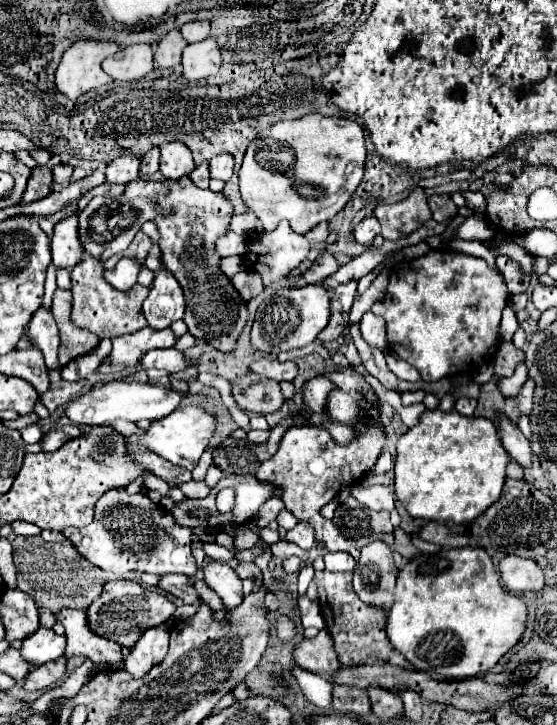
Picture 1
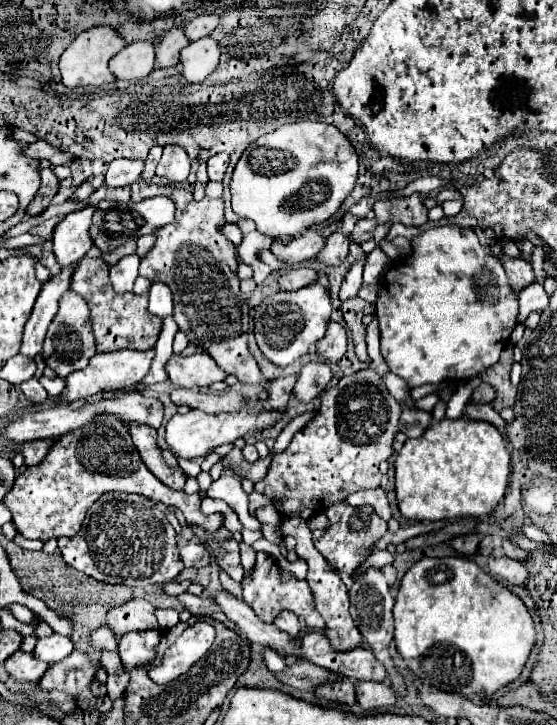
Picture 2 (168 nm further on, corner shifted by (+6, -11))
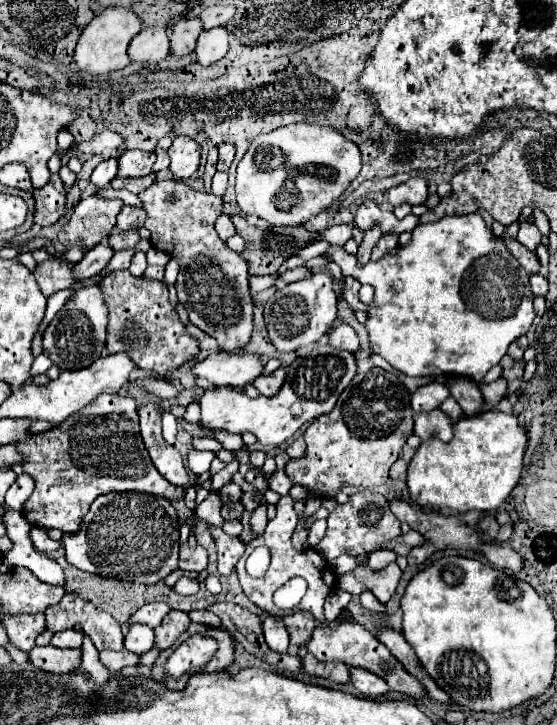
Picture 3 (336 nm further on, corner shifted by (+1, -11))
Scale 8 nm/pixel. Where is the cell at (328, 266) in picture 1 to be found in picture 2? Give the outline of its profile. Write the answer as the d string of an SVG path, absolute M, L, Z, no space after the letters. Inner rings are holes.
M292 268L288 272L282 272L278 276L278 284L282 290L298 290L306 284L312 284L316 280L316 270L312 268Z

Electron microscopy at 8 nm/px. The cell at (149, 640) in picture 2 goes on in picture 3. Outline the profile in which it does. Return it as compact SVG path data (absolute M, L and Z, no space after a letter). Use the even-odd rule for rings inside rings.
M135 624L125 630L125 648L135 654L145 654L153 648L153 630L143 624Z

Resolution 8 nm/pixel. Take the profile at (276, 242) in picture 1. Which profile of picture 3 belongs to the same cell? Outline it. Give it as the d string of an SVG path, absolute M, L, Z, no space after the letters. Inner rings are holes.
M345 224L331 226L331 228L321 232L321 240L329 242L331 246L341 246L343 248L351 240L351 226L345 226Z

